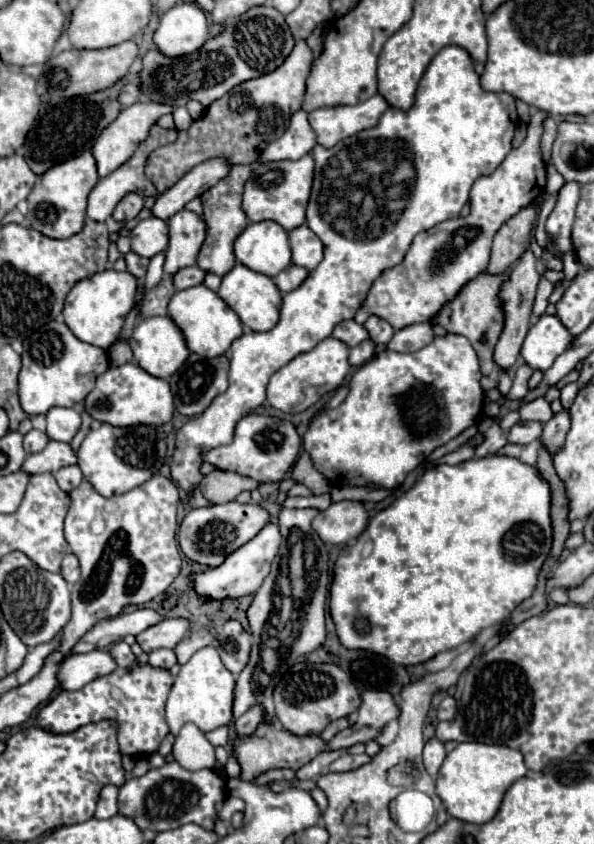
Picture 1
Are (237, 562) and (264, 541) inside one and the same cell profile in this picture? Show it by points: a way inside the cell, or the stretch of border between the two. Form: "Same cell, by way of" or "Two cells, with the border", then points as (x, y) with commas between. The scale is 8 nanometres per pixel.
Same cell, by way of (251, 552)

